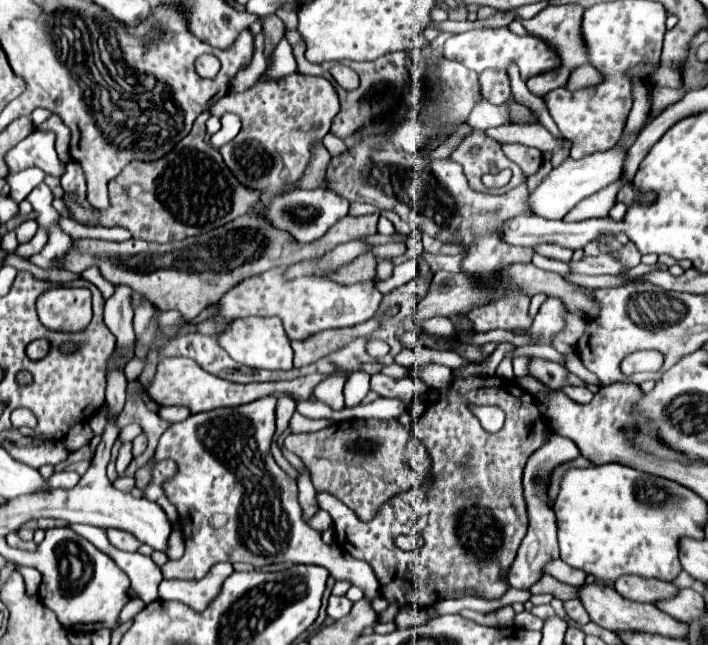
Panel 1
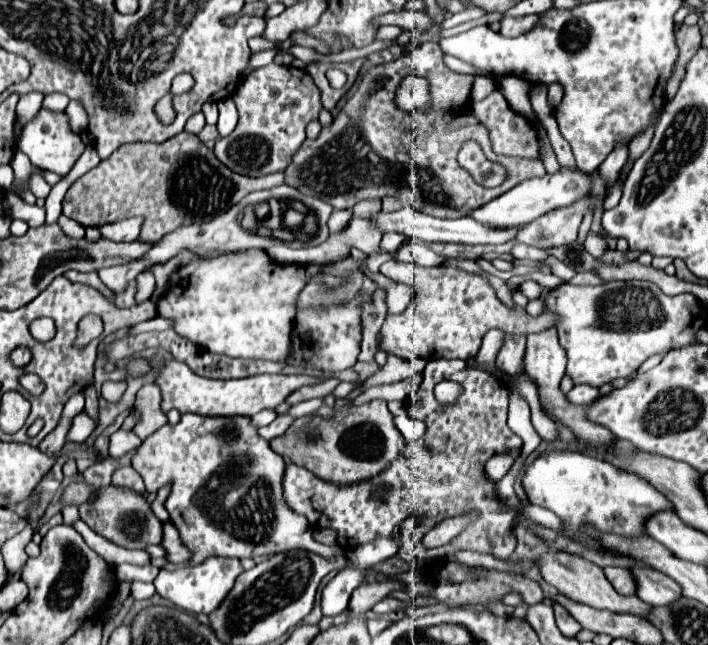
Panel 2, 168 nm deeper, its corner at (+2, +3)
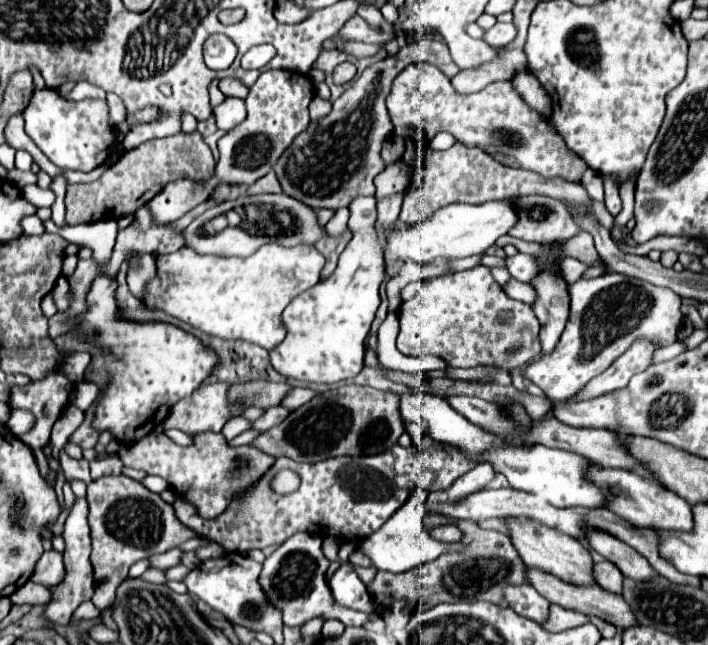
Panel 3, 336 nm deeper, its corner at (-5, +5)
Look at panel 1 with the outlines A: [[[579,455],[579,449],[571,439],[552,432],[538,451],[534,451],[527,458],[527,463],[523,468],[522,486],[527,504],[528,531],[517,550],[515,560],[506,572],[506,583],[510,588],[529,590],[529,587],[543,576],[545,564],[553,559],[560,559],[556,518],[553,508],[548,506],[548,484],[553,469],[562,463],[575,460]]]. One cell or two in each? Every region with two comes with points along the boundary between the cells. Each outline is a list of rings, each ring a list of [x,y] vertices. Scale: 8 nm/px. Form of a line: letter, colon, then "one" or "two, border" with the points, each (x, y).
A: one

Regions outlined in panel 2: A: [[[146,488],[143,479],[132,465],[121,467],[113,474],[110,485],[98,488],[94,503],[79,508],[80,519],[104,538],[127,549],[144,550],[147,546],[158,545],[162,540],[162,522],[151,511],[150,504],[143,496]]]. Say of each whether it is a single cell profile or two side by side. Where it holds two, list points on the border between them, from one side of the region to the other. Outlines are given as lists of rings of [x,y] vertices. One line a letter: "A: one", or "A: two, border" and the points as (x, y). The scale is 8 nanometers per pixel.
A: two, border (110, 485), (124, 487), (139, 492), (142, 495)

